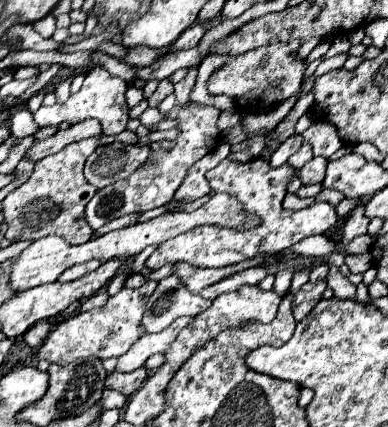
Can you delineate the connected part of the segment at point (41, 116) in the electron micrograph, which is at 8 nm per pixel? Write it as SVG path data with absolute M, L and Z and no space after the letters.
M95 65L87 75L85 75L85 81L83 81L83 87L79 93L71 95L69 101L65 105L61 103L55 103L53 107L43 107L35 113L35 121L39 127L47 127L47 125L61 125L61 123L79 123L83 119L97 119L103 127L103 133L105 135L117 135L121 133L125 127L127 127L127 121L129 121L129 107L127 107L127 101L125 101L125 91L127 91L127 83L119 77L113 77L105 67L101 65Z

